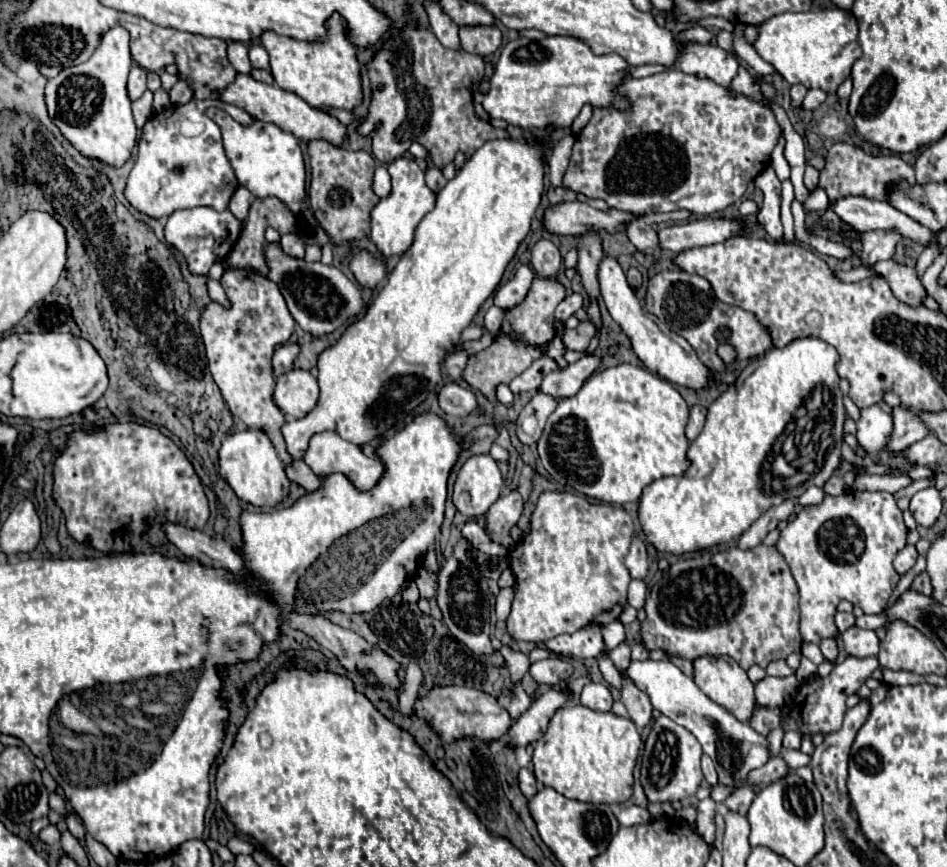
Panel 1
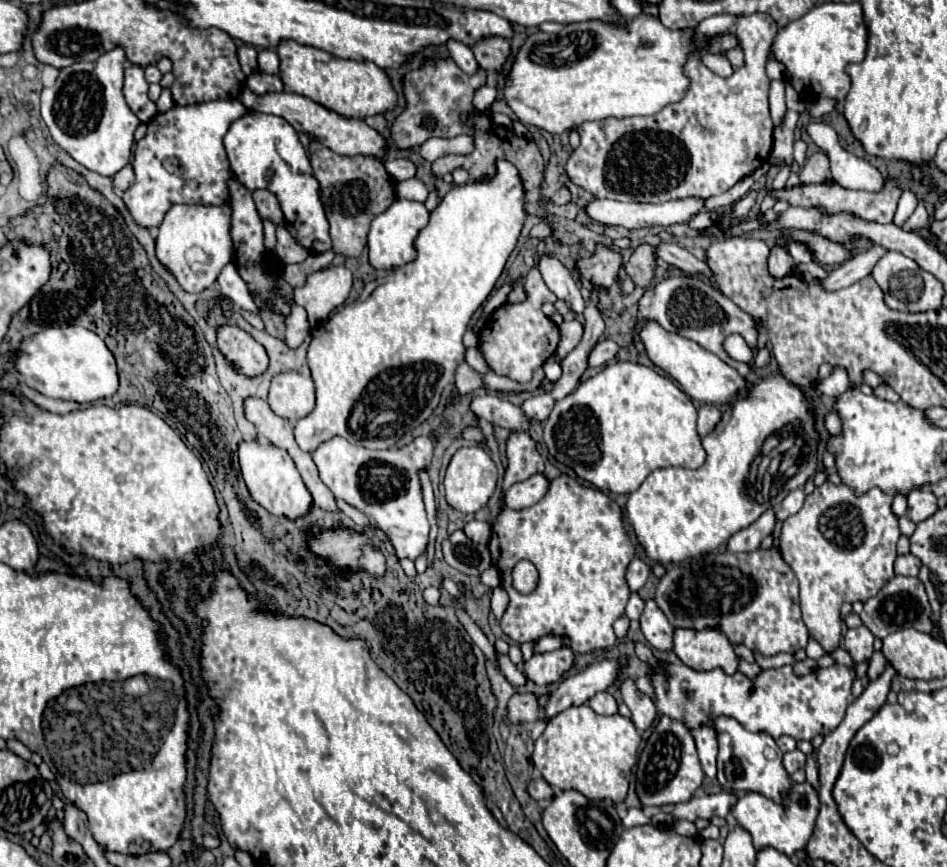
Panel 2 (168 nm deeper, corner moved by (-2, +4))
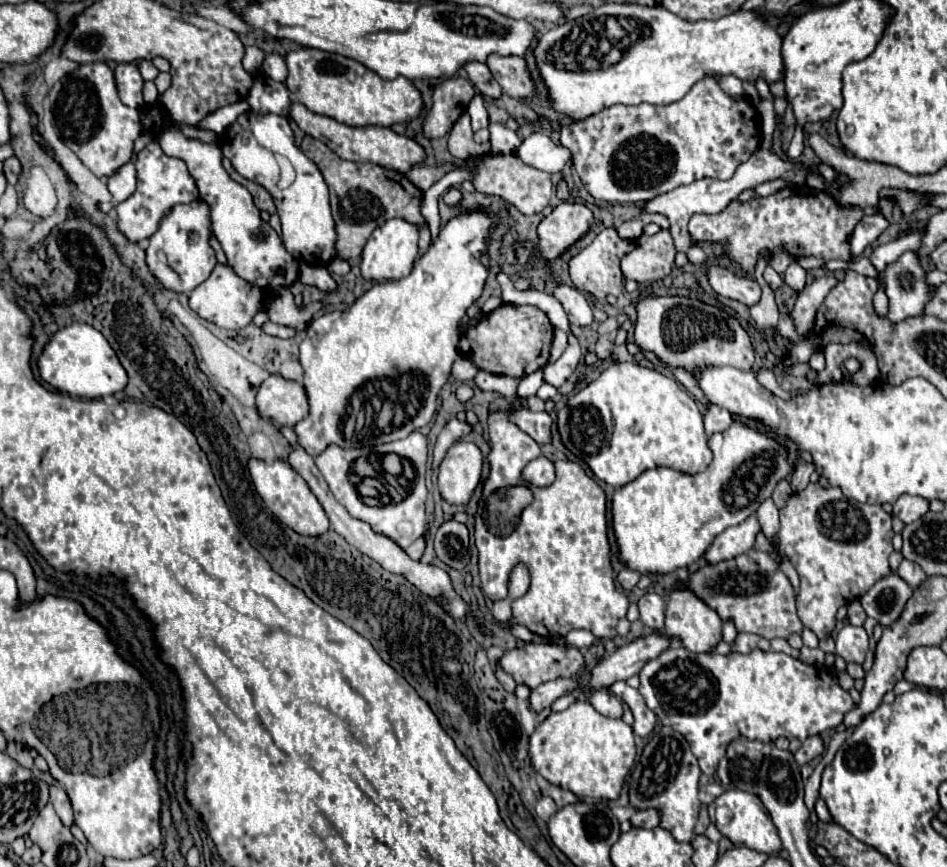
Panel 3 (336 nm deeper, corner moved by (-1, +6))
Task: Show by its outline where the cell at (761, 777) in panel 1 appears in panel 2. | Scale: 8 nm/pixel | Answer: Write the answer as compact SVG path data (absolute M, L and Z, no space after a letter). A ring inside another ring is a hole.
M794 749L792 753L784 753L784 767L786 771L792 775L796 769L802 769L806 763L806 753L802 753L800 749Z

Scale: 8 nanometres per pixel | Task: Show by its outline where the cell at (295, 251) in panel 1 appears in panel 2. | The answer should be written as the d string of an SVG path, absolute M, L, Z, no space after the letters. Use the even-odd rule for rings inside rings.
M284 225L276 227L276 257L282 263L302 263L308 257L308 251L302 249L294 237L290 237L290 233L284 229Z

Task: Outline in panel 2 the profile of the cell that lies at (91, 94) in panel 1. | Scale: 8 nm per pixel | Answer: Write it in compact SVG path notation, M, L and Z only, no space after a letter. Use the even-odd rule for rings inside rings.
M120 47L104 53L98 61L74 63L60 71L56 85L42 91L42 119L52 139L86 169L112 177L130 163L134 131L140 119L130 111L122 95L124 51Z

